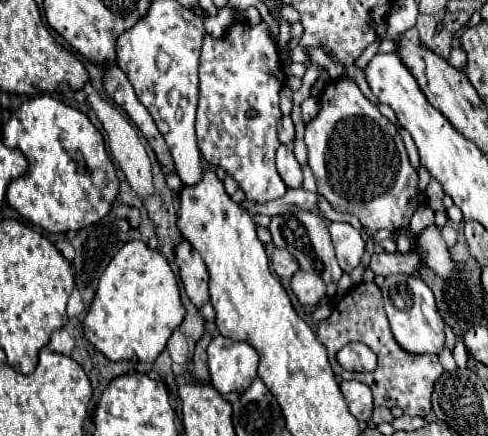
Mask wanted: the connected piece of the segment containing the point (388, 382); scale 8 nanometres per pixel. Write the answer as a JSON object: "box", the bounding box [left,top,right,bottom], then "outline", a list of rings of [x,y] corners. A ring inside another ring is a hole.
{"box":[316,281,444,417],"outline":[[[374,281],[354,285],[346,293],[346,297],[334,307],[332,315],[318,323],[316,337],[328,349],[328,361],[334,373],[338,377],[344,377],[344,381],[356,379],[360,383],[366,383],[374,393],[374,405],[390,407],[390,409],[400,407],[406,415],[412,415],[412,417],[426,417],[430,413],[430,395],[432,395],[434,383],[438,381],[444,369],[438,363],[436,355],[414,355],[404,351],[396,343],[390,331],[384,307],[382,307],[382,293]],[[352,341],[366,343],[378,355],[378,367],[372,373],[348,373],[338,365],[336,353]]]}

